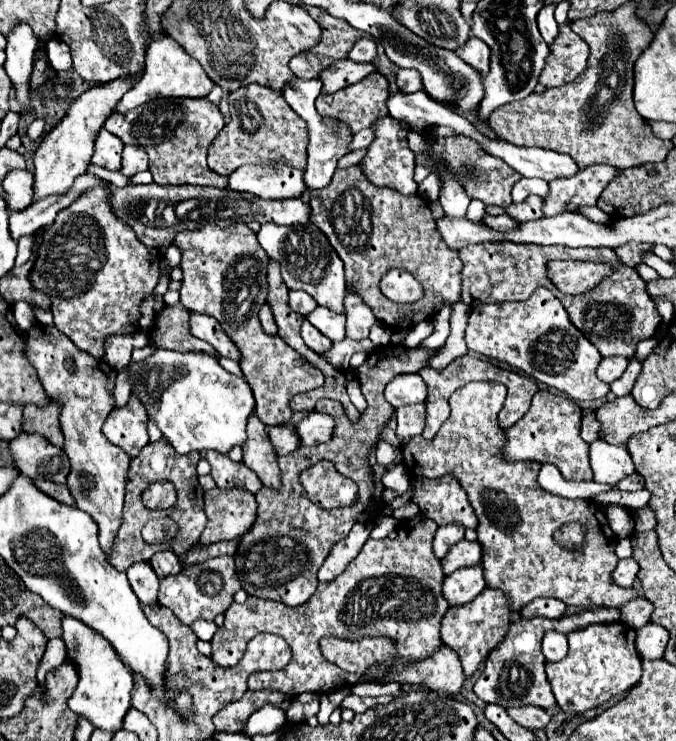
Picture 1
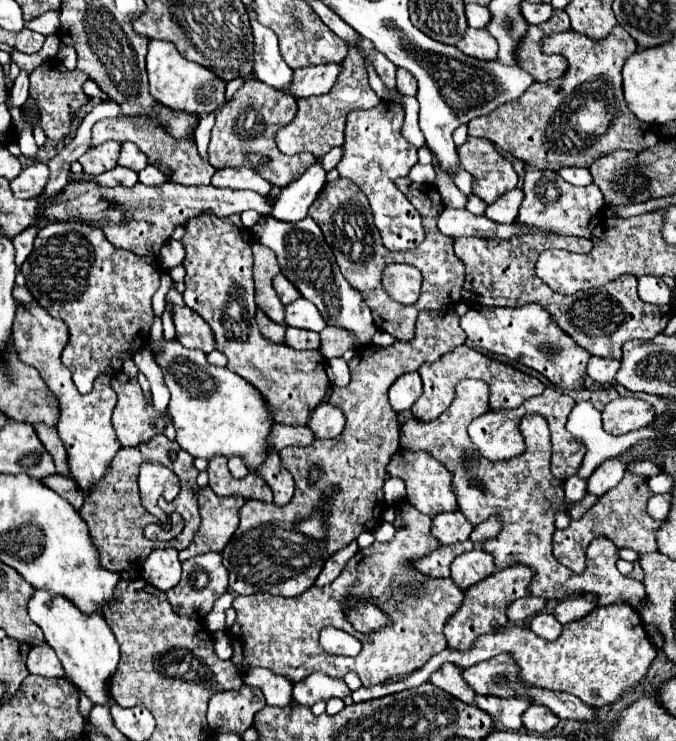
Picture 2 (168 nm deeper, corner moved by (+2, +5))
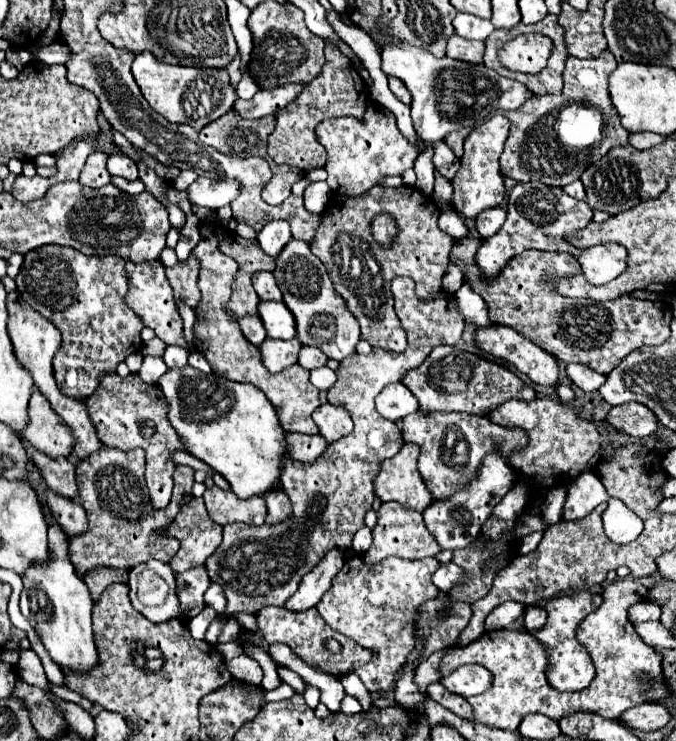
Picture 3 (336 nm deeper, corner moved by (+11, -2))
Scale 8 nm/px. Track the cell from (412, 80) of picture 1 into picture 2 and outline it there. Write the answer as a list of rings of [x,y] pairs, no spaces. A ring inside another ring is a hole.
[[[398,68],[398,72],[396,72],[396,88],[398,88],[398,92],[402,92],[406,96],[416,96],[416,80],[414,80],[414,76],[410,76],[408,70]]]

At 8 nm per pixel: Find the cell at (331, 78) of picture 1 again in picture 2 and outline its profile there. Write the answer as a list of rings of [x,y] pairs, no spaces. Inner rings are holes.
[[[320,64],[294,70],[294,84],[290,84],[290,96],[296,100],[330,92],[340,74],[340,64]]]

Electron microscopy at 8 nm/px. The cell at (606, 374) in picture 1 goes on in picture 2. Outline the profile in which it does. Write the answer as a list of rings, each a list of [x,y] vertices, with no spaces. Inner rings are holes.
[[[590,358],[586,366],[586,374],[600,384],[612,382],[620,368],[620,360],[604,360],[604,358]]]

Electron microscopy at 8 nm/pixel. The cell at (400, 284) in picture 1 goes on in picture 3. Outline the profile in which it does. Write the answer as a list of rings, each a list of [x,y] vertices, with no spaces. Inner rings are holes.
[[[395,277],[391,281],[391,293],[395,299],[395,313],[401,319],[403,329],[407,331],[407,349],[403,353],[391,353],[385,349],[373,349],[369,355],[353,355],[349,359],[343,359],[337,367],[337,383],[329,389],[327,401],[331,405],[345,407],[351,413],[351,419],[355,423],[355,431],[351,431],[347,437],[341,437],[335,443],[329,443],[325,453],[317,457],[313,463],[301,463],[293,459],[285,459],[281,465],[281,485],[285,493],[291,499],[293,513],[277,525],[249,525],[249,523],[231,523],[223,527],[223,543],[217,547],[217,551],[207,559],[205,567],[209,571],[211,581],[219,583],[227,597],[227,609],[229,613],[245,611],[245,613],[257,613],[261,607],[267,605],[285,605],[285,601],[297,591],[301,579],[317,567],[317,563],[331,551],[331,549],[349,549],[353,535],[365,527],[365,513],[373,507],[375,491],[373,491],[373,475],[377,475],[381,461],[387,457],[393,457],[399,453],[399,447],[403,445],[401,431],[397,425],[385,417],[381,417],[375,409],[375,397],[381,393],[381,389],[389,383],[397,383],[405,377],[407,371],[419,367],[425,357],[433,351],[437,345],[457,345],[465,321],[457,313],[455,297],[445,293],[431,301],[419,301],[415,295],[415,283],[409,277]]]

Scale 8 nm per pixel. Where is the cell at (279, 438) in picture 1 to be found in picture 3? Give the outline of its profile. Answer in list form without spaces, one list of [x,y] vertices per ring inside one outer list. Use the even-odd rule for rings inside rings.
[[[287,433],[285,443],[287,443],[287,455],[303,463],[311,463],[327,447],[321,435],[303,435],[303,433]]]

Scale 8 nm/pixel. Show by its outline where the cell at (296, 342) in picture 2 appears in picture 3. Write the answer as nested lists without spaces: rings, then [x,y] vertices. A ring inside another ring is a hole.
[[[265,339],[265,343],[261,343],[261,355],[263,355],[263,365],[271,371],[283,371],[283,367],[289,367],[297,361],[301,343],[297,343],[297,339],[289,339],[289,341],[277,341],[277,339]]]

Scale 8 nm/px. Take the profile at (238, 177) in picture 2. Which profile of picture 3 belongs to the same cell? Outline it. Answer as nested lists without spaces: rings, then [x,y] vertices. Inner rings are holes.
[[[197,177],[189,187],[189,201],[209,207],[209,209],[219,209],[223,205],[229,205],[233,199],[239,197],[241,193],[241,183],[237,179],[207,179],[207,177]]]

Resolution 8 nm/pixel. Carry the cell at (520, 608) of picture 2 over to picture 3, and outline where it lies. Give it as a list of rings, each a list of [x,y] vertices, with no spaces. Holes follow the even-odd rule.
[[[507,601],[507,603],[499,605],[497,609],[493,609],[493,613],[489,613],[489,617],[485,619],[485,629],[487,629],[487,631],[505,629],[505,627],[511,625],[515,619],[519,619],[523,613],[525,613],[525,605],[523,605],[523,603]]]

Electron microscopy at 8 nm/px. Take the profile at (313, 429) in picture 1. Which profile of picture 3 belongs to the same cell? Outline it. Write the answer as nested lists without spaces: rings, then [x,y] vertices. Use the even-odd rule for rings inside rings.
[[[321,405],[317,407],[317,411],[313,413],[313,421],[319,427],[319,435],[327,441],[333,443],[345,435],[349,435],[349,431],[353,431],[353,421],[349,417],[349,413],[337,405]]]

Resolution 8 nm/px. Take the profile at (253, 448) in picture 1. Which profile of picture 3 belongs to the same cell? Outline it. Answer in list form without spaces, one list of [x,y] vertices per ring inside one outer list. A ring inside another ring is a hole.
[[[273,487],[271,491],[267,491],[267,495],[263,495],[263,499],[267,503],[267,523],[279,523],[289,517],[291,503],[283,487]]]

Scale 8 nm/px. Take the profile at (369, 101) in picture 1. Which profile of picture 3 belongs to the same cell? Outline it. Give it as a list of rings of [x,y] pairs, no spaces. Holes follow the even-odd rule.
[[[327,43],[325,47],[325,71],[313,79],[307,89],[293,101],[285,111],[277,113],[277,127],[269,135],[269,145],[267,153],[277,165],[293,165],[303,171],[323,167],[325,165],[325,147],[317,141],[317,125],[329,117],[343,117],[343,115],[353,115],[361,119],[367,109],[369,101],[369,87],[361,83],[357,71],[353,71],[353,65],[349,57],[341,53],[339,47]]]

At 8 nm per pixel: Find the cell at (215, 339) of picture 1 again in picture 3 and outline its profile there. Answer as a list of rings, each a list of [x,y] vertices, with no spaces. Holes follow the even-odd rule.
[[[161,261],[157,263],[127,263],[129,269],[129,295],[127,301],[133,309],[137,309],[137,315],[143,319],[147,327],[155,331],[155,335],[165,341],[167,345],[177,345],[183,347],[185,351],[191,353],[189,343],[185,341],[183,333],[183,321],[177,313],[175,299],[173,299],[173,289],[165,277],[165,267]]]

